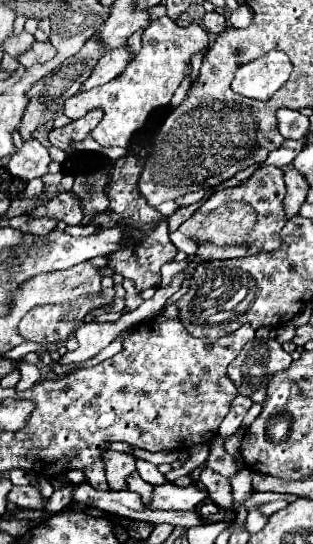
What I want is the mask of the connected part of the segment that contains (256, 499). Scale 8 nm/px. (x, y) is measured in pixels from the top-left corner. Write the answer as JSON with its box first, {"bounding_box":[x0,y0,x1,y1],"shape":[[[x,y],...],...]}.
{"bounding_box":[245,492,297,510],"shape":[[[255,492],[255,494],[245,502],[245,508],[247,508],[247,510],[253,510],[253,508],[255,508],[255,506],[259,506],[259,504],[273,502],[273,500],[279,500],[279,498],[287,498],[289,502],[294,502],[297,499],[297,496],[289,494],[275,494],[275,492]]]}

